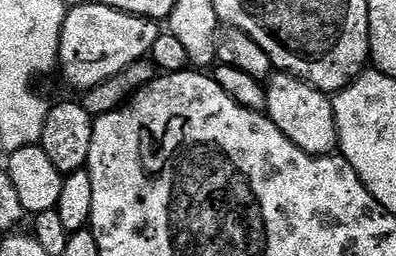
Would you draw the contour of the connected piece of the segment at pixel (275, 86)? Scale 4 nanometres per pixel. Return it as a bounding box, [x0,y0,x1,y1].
[266,73,340,155]

